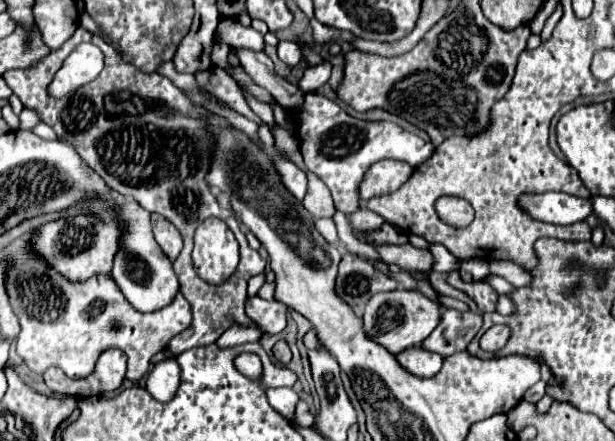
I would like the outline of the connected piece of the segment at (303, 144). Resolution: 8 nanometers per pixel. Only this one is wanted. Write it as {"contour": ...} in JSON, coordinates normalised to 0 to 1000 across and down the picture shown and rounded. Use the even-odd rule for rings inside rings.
{"contour":[[[499,211],[496,234],[486,252],[473,252],[480,261],[486,338],[496,361],[496,388],[515,397],[538,433],[545,469],[561,488],[577,483],[587,469],[584,415],[600,379],[623,361],[652,361],[668,379],[685,374],[698,361],[701,324],[691,324],[685,311],[652,293],[636,274],[587,274],[564,261],[545,229]]]}

